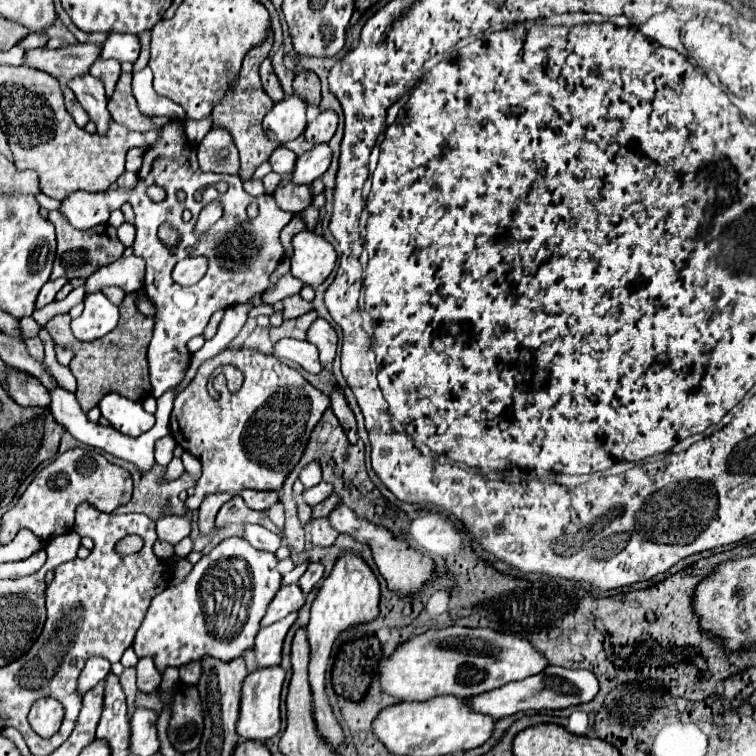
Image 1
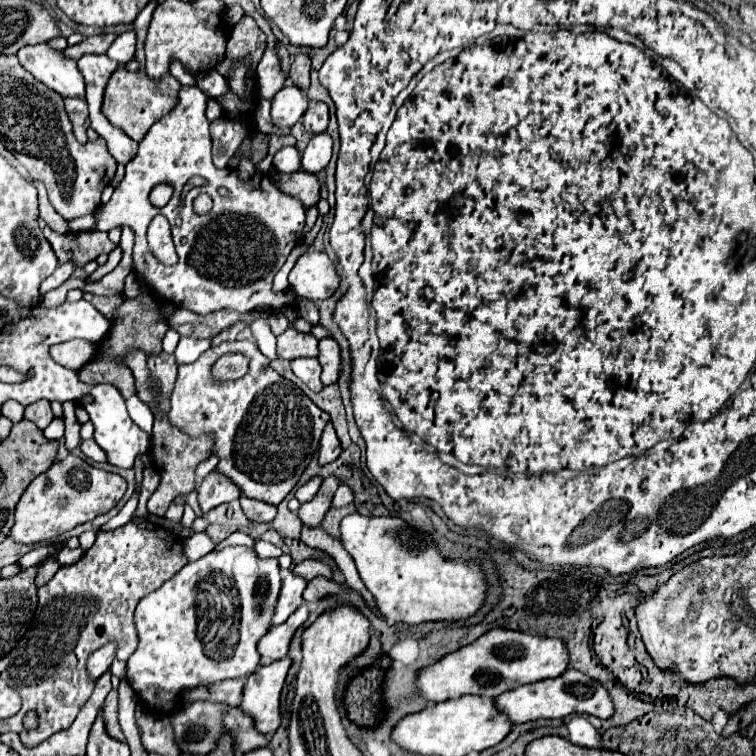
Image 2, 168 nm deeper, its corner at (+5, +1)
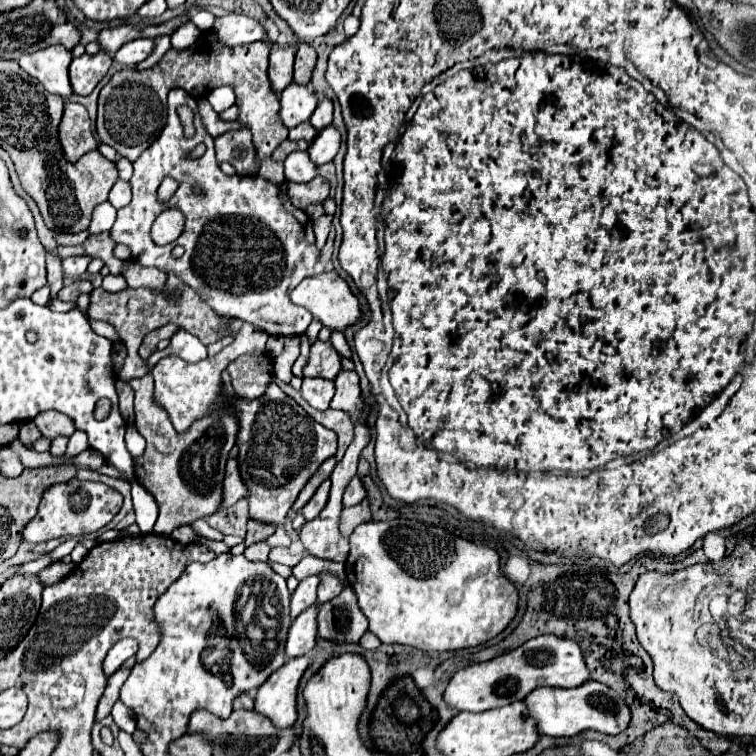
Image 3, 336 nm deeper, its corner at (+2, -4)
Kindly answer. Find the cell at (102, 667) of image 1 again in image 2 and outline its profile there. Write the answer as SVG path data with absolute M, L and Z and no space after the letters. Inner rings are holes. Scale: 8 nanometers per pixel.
M105 644L103 648L99 648L97 652L91 654L91 658L87 662L87 670L95 680L109 670L111 662L115 660L115 650L117 650L117 644Z

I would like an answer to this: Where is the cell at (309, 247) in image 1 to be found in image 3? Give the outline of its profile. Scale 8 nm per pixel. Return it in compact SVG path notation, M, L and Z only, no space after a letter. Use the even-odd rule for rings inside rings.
M326 271L314 277L306 277L290 293L290 299L296 305L302 305L304 309L308 309L314 315L314 319L322 321L328 329L334 329L334 331L344 331L348 325L354 325L360 319L360 303L356 295L352 295L348 283L336 271Z

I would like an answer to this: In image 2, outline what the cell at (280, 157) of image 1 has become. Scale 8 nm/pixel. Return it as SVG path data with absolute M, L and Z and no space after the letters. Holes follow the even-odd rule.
M285 146L281 148L275 158L273 158L273 166L279 170L279 172L285 172L285 174L291 174L291 172L297 172L301 168L301 154L295 146Z

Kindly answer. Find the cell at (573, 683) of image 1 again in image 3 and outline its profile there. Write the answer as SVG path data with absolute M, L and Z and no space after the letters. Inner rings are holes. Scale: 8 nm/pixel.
M586 681L586 685L578 689L558 689L558 687L538 687L534 693L528 693L524 699L524 705L534 717L538 731L542 735L562 737L562 735L576 735L586 729L594 729L608 735L618 735L626 729L630 721L630 709L628 705L604 683L598 681Z

